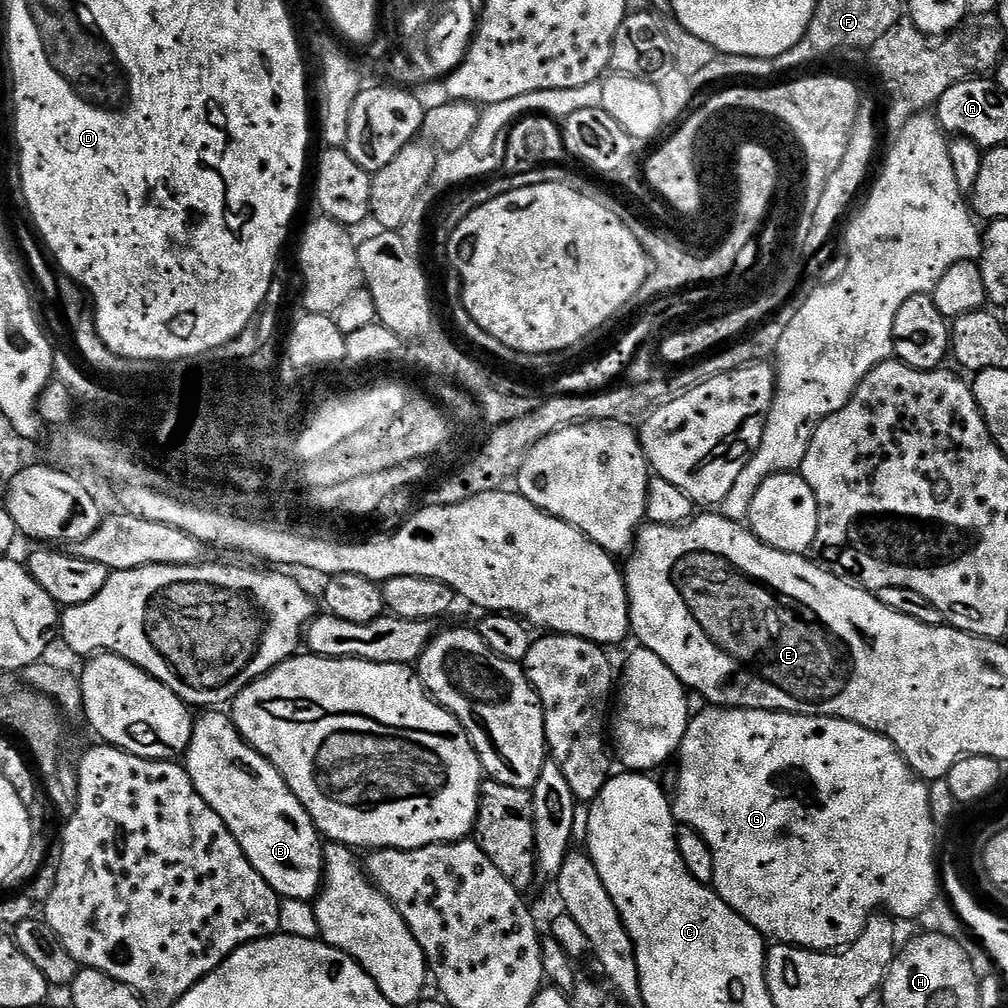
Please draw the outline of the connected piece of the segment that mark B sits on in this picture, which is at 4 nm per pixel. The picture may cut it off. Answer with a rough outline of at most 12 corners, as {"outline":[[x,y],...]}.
{"outline":[[227,711],[182,760],[254,870],[315,901],[324,844]]}

